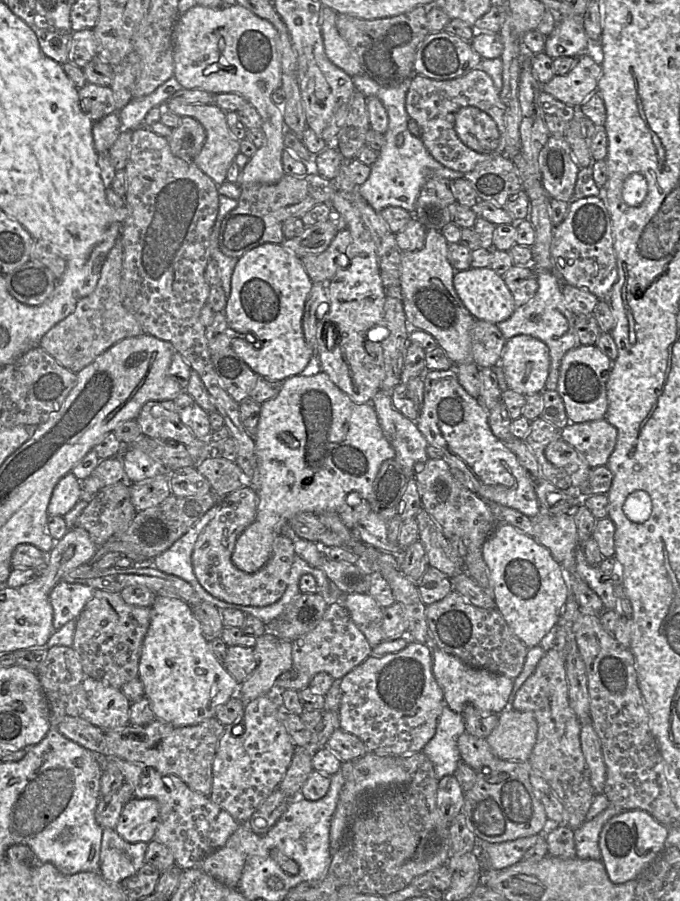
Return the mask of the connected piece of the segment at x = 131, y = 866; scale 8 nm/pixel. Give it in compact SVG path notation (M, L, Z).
M105 828L102 833L99 872L113 884L134 875L145 863L146 842L129 843L113 828Z

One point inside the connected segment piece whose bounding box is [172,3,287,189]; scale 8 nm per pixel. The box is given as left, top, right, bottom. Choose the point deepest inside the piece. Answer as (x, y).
(230, 49)

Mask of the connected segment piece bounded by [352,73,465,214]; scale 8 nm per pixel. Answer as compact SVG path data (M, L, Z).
M362 73L352 77L355 90L366 98L377 97L384 105L388 114L388 128L385 144L377 160L370 166L371 173L368 179L358 187L360 196L376 211L381 212L388 206L401 207L414 214L416 200L426 182L432 177L446 178L454 181L465 178L465 174L451 170L436 161L424 146L421 138L414 136L408 129L409 115L406 111L406 95L410 80L405 80L395 87L384 87Z

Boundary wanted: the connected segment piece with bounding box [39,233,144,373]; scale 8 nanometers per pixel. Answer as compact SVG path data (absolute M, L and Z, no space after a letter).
M120 233L120 238L104 261L95 290L81 299L75 311L52 327L40 340L39 347L74 373L81 371L117 342L144 334L137 318L123 305L122 264L123 245Z

